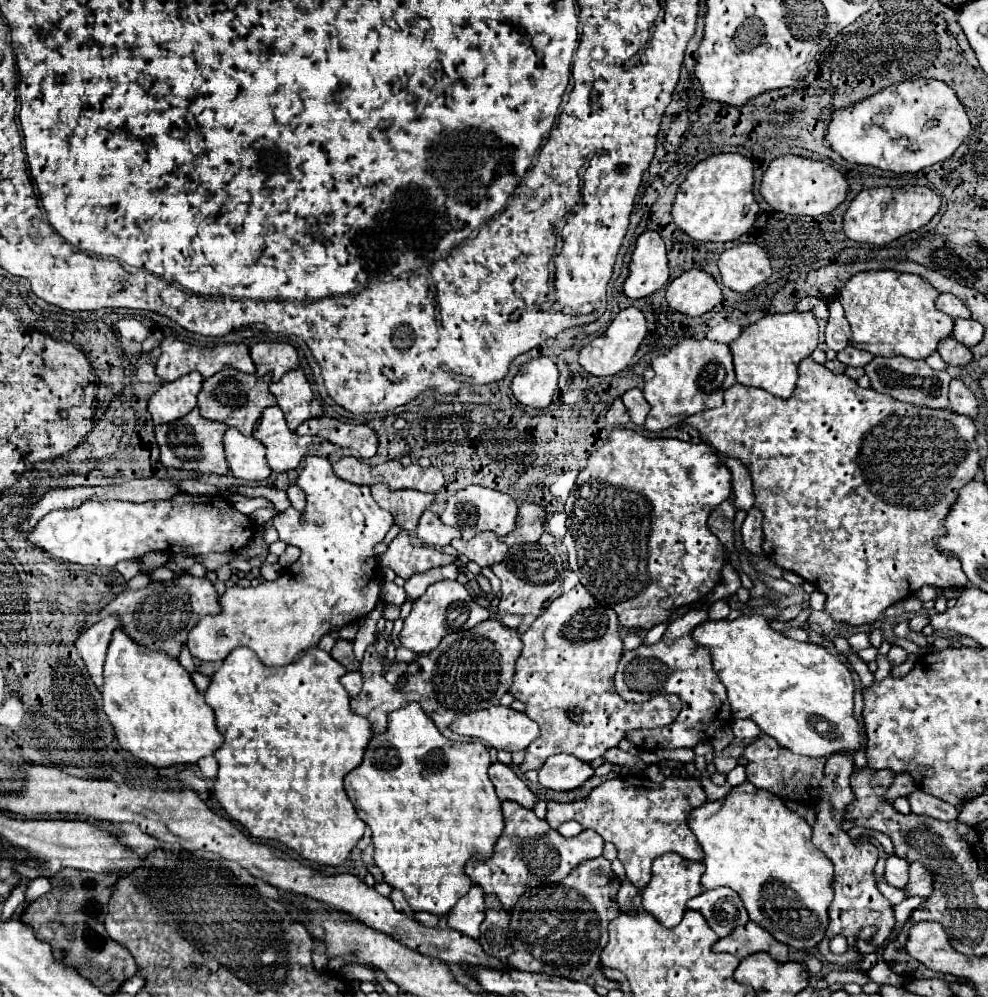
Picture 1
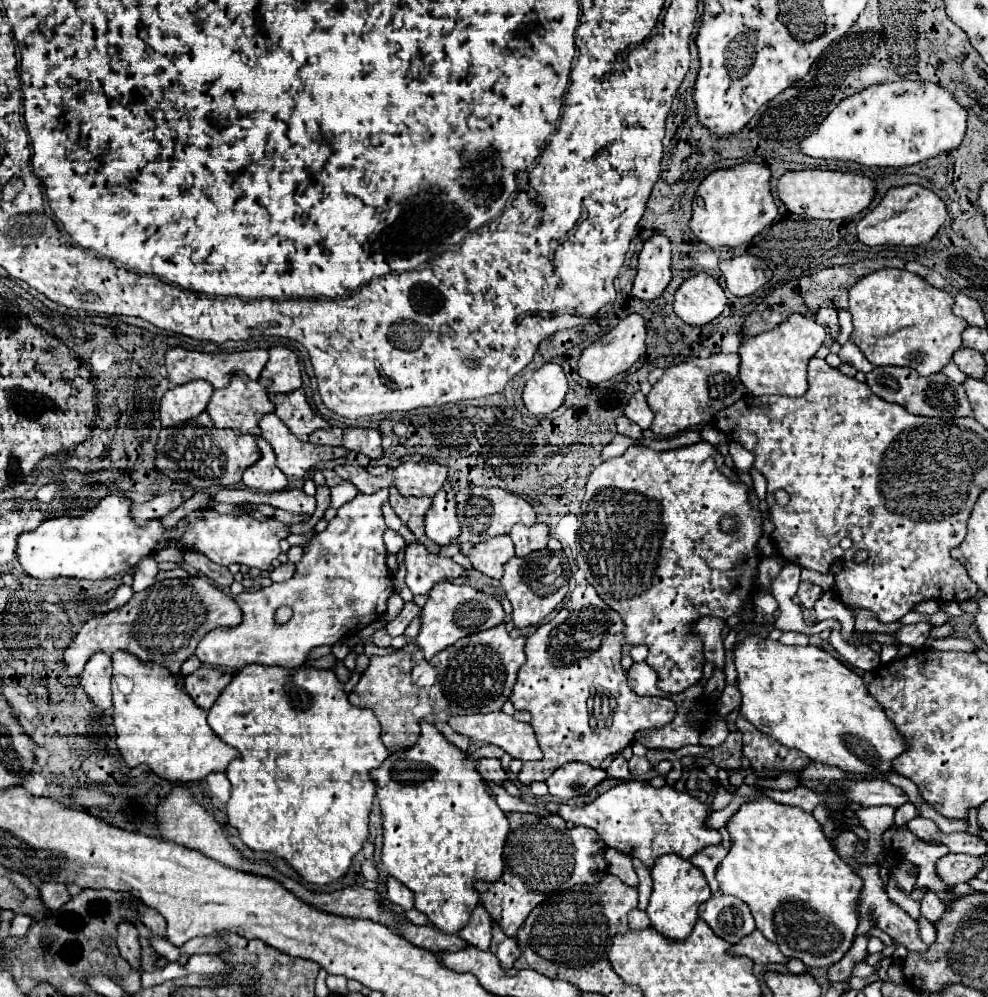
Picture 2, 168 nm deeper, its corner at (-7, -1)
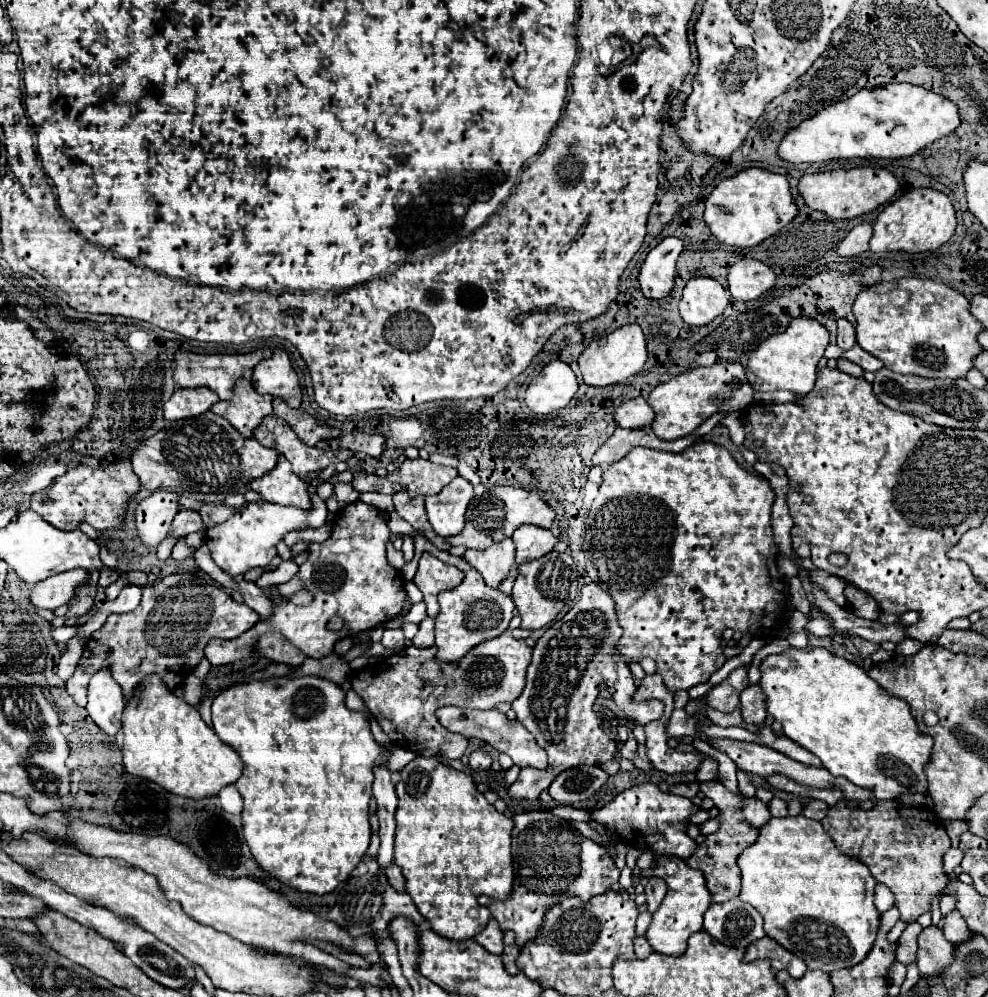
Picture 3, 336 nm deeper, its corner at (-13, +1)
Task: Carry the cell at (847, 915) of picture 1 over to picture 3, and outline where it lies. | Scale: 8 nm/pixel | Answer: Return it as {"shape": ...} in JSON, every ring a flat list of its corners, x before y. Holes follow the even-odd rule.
{"shape":[[928,926,920,932,916,962,924,976,940,974,948,962,952,962,952,944,944,938,940,928]]}

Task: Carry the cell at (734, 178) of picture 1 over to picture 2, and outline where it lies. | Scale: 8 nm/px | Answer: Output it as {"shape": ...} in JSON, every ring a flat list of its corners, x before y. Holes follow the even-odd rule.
{"shape":[[746,162,734,168,716,170,698,186,694,200,694,214,690,220,692,232,708,246,742,246,748,244,758,232,772,224,778,216,778,206,772,198,770,188,770,170,764,164]]}

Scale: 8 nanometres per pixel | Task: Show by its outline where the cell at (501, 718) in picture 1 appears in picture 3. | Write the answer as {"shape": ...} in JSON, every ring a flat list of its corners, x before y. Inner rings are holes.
{"shape":[[444,706,438,712,438,720,450,732,458,732,466,738,478,738,478,740,494,746,498,752,508,754,514,760,514,764,520,768,524,768,524,766,532,766,532,768,548,766,546,752,536,744,534,736,518,720,510,720,506,714,502,714,496,708,492,708,492,710,470,710,470,708]]}

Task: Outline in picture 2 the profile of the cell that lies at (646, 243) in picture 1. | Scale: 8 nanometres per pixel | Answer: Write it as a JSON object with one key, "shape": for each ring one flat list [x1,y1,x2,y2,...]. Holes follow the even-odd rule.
{"shape":[[654,234,638,254,638,274,632,294,640,300,656,300,670,282,670,240]]}

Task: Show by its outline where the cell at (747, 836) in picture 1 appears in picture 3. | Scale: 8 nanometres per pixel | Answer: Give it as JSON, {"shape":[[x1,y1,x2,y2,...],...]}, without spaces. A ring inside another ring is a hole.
{"shape":[[802,814,784,818,772,816,758,828,756,842,744,848,738,856,738,868,742,878,738,898,752,904,764,916,766,934,802,958,808,968,822,972,850,968,856,966,872,948,876,930,880,926,880,914,872,902,876,880,864,862,842,854,834,846,834,840,826,834,818,820,810,820]]}

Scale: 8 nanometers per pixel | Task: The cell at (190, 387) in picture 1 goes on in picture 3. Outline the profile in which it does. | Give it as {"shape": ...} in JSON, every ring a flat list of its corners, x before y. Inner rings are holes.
{"shape":[[176,388,172,398,164,404,164,418,166,420,194,418,210,410,216,400,220,398,210,388]]}

